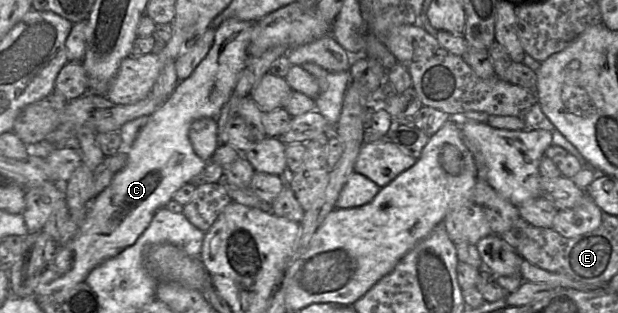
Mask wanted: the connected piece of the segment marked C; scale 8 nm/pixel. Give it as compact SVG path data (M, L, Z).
M230 18L215 29L214 42L206 57L189 77L179 81L168 99L149 116L148 122L140 130L132 145L126 148L128 157L126 166L114 174L110 184L89 204L86 216L75 236L63 245L39 276L33 297L51 294L85 282L86 277L95 267L133 245L147 228L156 211L164 207L181 186L188 183L206 167L208 162L194 152L188 136L189 128L191 123L198 118L217 118L228 103L249 58L247 46L253 22Z

